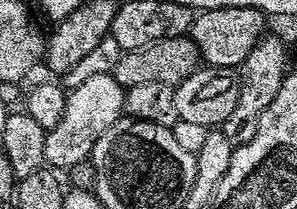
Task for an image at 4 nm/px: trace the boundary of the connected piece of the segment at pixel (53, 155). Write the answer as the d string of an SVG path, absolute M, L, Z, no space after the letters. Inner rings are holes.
M112 73L93 76L84 83L71 87L62 120L45 136L44 161L52 168L69 168L87 159L92 153L94 144L106 128L121 121L124 114L125 87L118 84Z

